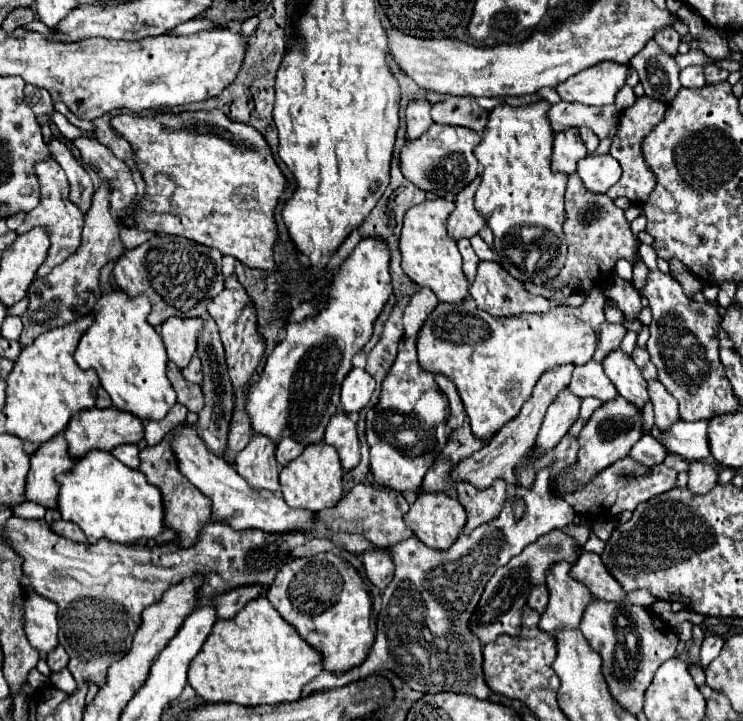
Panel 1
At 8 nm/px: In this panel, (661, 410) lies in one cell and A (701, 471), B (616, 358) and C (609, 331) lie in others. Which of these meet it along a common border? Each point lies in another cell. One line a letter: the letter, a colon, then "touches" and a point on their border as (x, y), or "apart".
A: apart
B: touches (647, 390)
C: apart

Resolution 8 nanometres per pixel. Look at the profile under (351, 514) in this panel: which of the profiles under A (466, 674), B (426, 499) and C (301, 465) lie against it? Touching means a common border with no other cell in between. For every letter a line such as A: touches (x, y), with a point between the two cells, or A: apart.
A: touches (400, 541)
B: touches (406, 524)
C: touches (331, 506)

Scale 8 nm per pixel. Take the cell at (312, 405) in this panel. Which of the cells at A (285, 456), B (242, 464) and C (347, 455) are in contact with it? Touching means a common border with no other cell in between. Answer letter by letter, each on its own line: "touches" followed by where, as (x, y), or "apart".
A: touches (293, 439)
B: touches (266, 436)
C: touches (328, 425)

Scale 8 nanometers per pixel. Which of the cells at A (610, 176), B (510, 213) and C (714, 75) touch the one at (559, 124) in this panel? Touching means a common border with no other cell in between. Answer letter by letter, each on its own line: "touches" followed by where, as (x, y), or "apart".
A: touches (598, 154)
B: touches (550, 124)
C: apart

